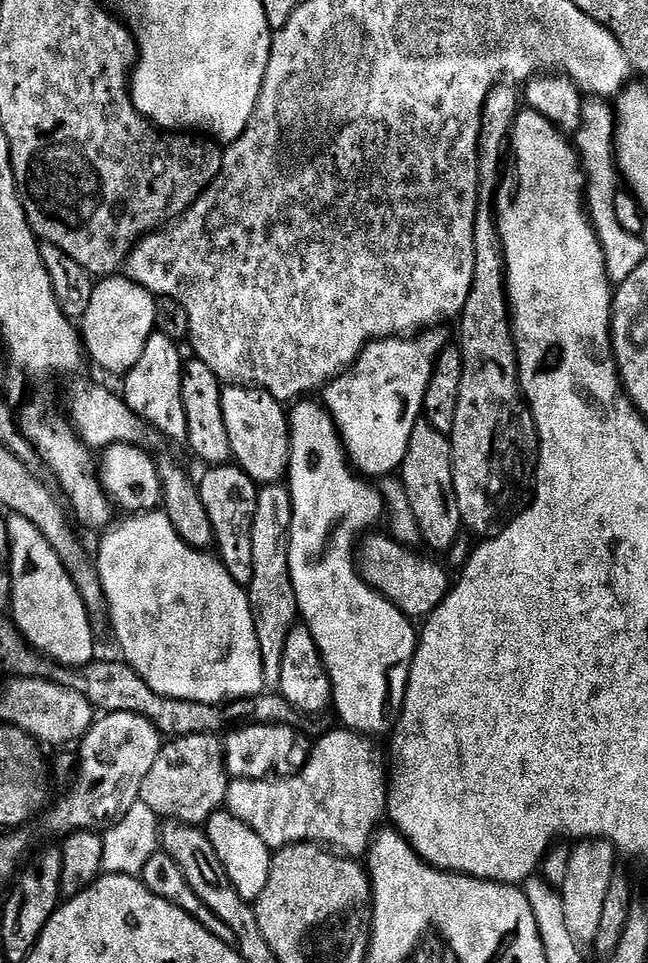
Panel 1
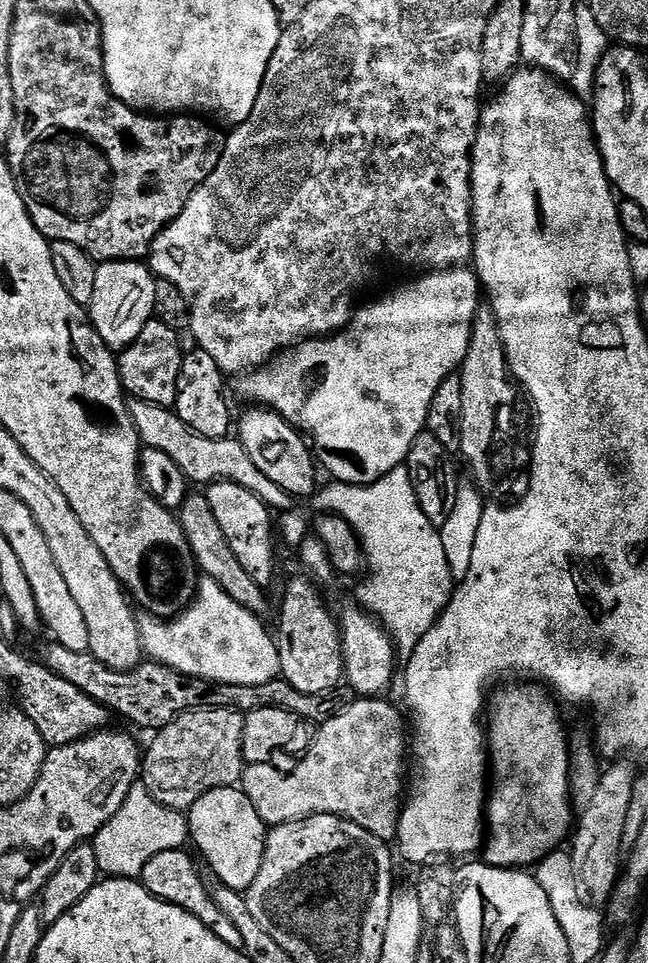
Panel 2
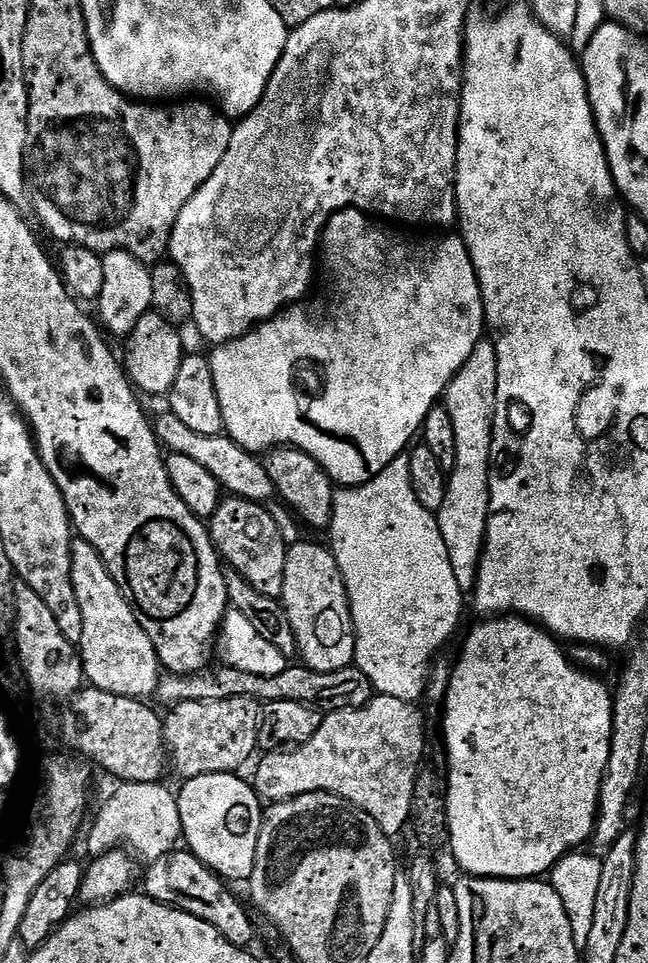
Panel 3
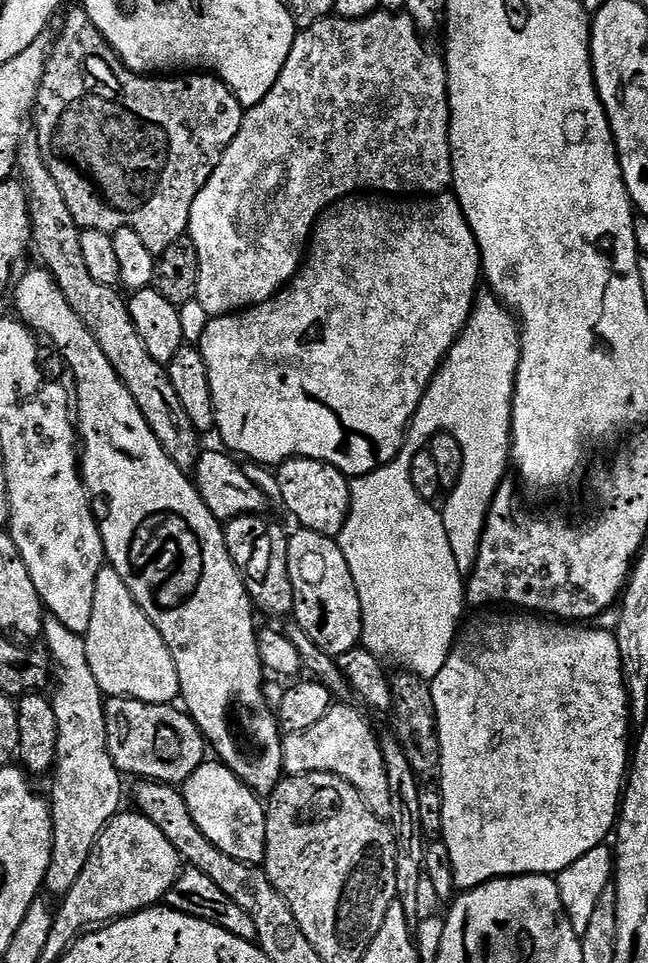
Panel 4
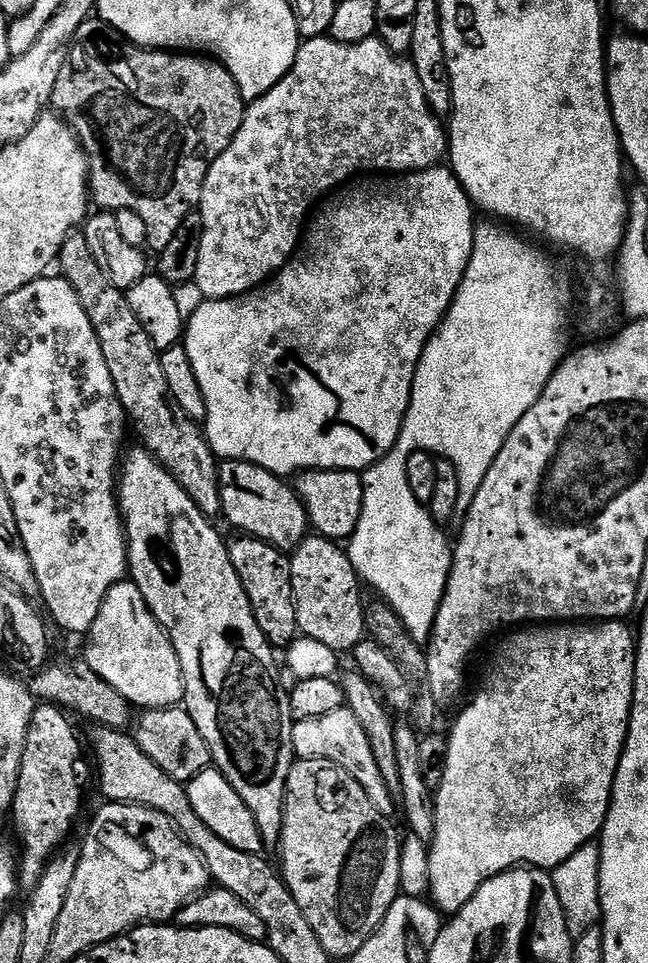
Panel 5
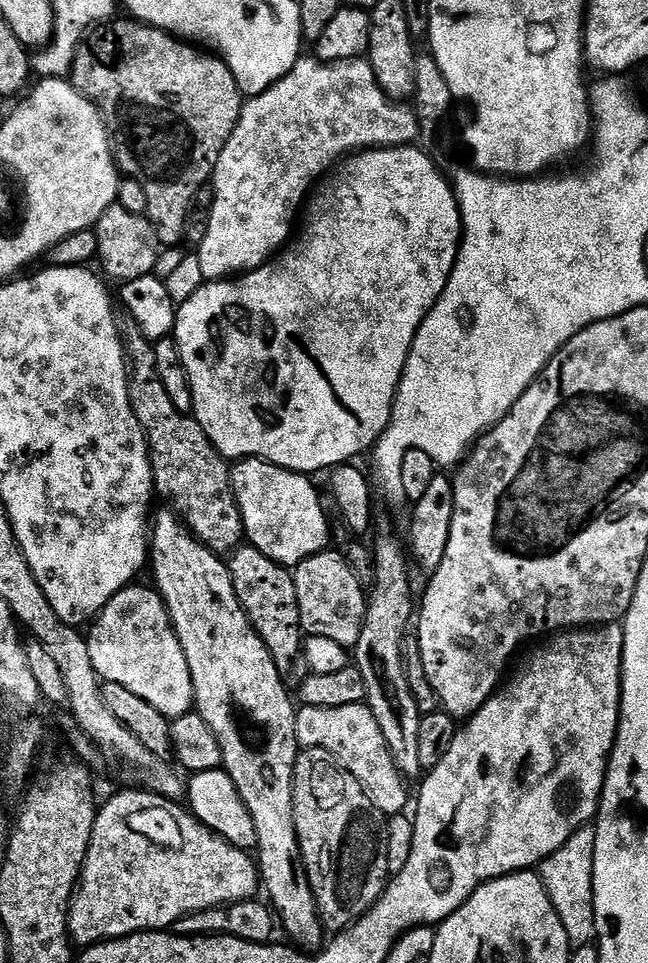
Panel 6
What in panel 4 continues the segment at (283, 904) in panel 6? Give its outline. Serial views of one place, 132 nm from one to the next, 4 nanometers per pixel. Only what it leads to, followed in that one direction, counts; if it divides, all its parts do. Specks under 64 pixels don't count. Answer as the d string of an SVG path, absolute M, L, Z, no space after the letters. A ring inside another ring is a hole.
M43 266L35 267L32 269L29 267L15 281L15 315L23 320L33 332L37 334L43 334L45 332L48 335L49 342L60 351L61 358L68 363L68 368L72 371L72 380L76 383L76 392L74 388L74 416L78 421L78 440L82 445L80 474L84 477L85 488L88 489L93 497L101 496L102 499L108 500L108 513L102 516L100 520L100 533L102 534L104 555L107 563L122 578L122 582L126 582L126 590L130 590L134 602L138 602L138 606L146 614L146 618L150 618L150 622L158 630L158 634L162 634L162 642L166 642L166 646L174 658L174 666L178 670L178 682L180 683L179 699L181 701L184 700L185 705L183 704L183 707L186 709L188 715L191 716L193 722L200 728L200 733L202 733L205 741L210 745L211 751L213 748L220 755L217 756L219 763L225 764L251 792L256 793L261 798L267 798L280 785L281 779L285 775L285 733L280 731L280 721L277 713L273 709L272 712L268 709L268 700L264 697L264 676L266 677L266 669L264 663L260 661L260 637L258 635L258 627L256 628L256 620L252 617L254 605L252 599L248 597L248 591L244 585L244 577L240 575L240 570L237 568L234 558L230 558L230 550L226 546L226 538L224 537L224 529L221 521L216 520L214 514L210 514L206 502L201 498L200 491L196 489L195 483L190 479L189 473L185 469L179 468L166 454L166 450L162 450L158 438L154 438L154 430L150 430L146 418L142 418L142 410L138 410L138 402L134 402L134 394L130 394L130 390L126 390L122 378L118 378L114 366L110 366L110 358L106 358L106 354L102 354L102 346L98 346L94 334L90 334L90 330L86 330L82 318L78 318L78 314L70 306L70 302L66 302L62 290L58 290L56 279Z

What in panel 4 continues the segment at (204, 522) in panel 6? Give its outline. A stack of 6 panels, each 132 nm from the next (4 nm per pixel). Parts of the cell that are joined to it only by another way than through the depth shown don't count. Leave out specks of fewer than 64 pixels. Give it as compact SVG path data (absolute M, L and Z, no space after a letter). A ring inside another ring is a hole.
M21 151L18 176L27 189L28 212L32 216L32 243L35 255L36 252L40 255L39 263L56 279L58 290L62 290L66 302L70 302L78 318L82 318L86 330L94 334L98 346L102 346L102 354L110 358L110 366L114 366L126 390L134 394L138 410L142 410L142 418L146 418L150 430L154 430L154 438L158 438L162 450L166 450L179 468L195 469L202 451L201 433L197 432L194 422L190 422L174 390L174 382L170 382L167 367L150 358L146 342L138 338L138 326L134 326L134 318L130 318L128 300L120 297L113 285L97 282L90 275L82 255L82 229L74 222L74 214L70 214L70 206L66 206L66 198L62 198L62 190L58 190L58 182L54 182L46 162L35 151Z

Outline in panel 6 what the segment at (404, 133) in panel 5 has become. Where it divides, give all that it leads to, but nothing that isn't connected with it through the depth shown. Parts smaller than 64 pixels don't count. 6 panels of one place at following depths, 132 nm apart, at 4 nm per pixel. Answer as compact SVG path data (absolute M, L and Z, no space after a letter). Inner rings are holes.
M315 58L297 60L274 86L243 101L238 126L218 158L210 181L216 197L208 214L206 238L198 246L205 281L235 278L273 259L293 239L298 217L318 181L345 158L369 148L412 146L419 135L415 111L384 93L367 59L343 60L341 64L324 64Z

